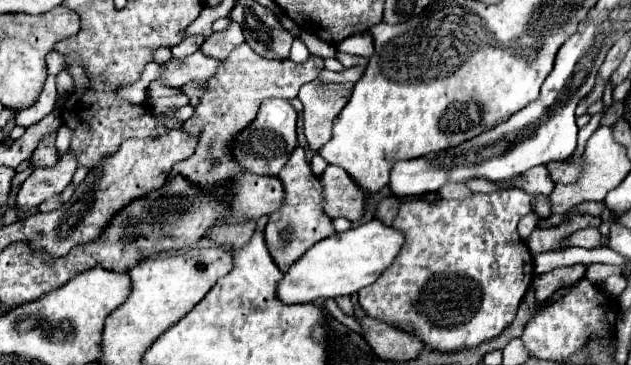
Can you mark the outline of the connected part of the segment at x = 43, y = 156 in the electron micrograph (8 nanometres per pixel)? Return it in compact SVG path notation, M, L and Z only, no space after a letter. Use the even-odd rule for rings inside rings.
M47 136L47 140L43 144L39 144L39 148L35 150L35 154L31 156L33 162L29 160L31 168L51 168L51 166L57 164L59 156L55 152L53 142L55 142L55 136Z

